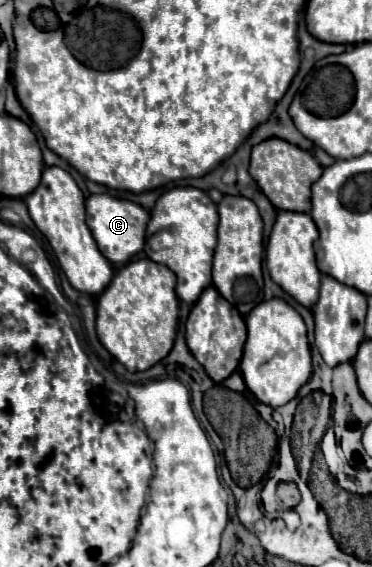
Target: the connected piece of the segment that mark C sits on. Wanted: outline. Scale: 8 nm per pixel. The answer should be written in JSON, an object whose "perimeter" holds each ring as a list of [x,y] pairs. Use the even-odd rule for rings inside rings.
{"perimeter":[[[108,193],[90,195],[86,199],[86,223],[98,243],[98,249],[112,263],[126,263],[132,255],[136,255],[144,247],[148,219],[150,213],[138,203],[132,203],[128,199],[118,199]]]}

